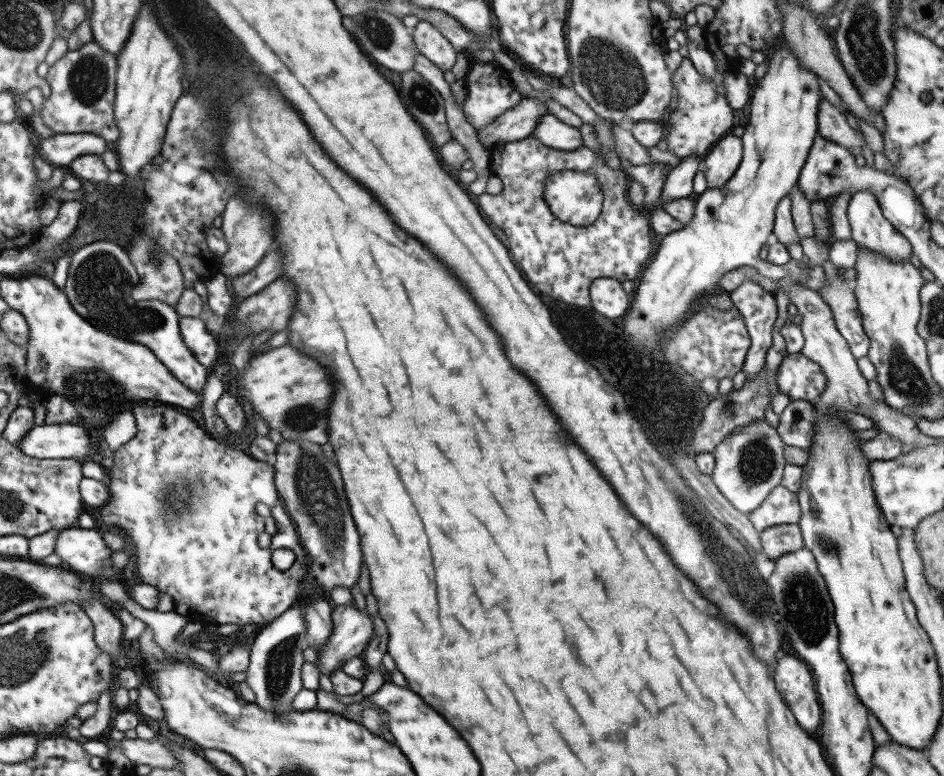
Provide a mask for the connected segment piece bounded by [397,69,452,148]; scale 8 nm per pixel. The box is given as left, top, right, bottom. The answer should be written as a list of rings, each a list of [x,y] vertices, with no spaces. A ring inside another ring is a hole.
[[[409,69],[408,72],[399,73],[397,92],[407,112],[427,132],[434,147],[438,148],[452,139],[445,122],[444,101],[429,82]]]

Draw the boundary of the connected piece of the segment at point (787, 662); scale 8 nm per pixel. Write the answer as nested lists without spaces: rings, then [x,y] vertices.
[[[785,655],[775,663],[775,688],[803,730],[820,726],[821,706],[808,664]]]

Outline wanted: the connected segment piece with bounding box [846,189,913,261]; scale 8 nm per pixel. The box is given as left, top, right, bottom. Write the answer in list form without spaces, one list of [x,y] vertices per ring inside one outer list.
[[[867,189],[852,193],[846,205],[846,218],[850,226],[850,235],[853,242],[869,251],[881,253],[891,261],[912,259],[912,248],[909,241],[889,222],[881,213],[876,196]]]

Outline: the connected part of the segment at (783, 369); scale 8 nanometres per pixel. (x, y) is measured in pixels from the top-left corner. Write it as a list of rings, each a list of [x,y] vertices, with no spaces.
[[[801,353],[786,355],[776,369],[776,386],[790,400],[813,402],[823,392],[825,375],[819,365]]]

